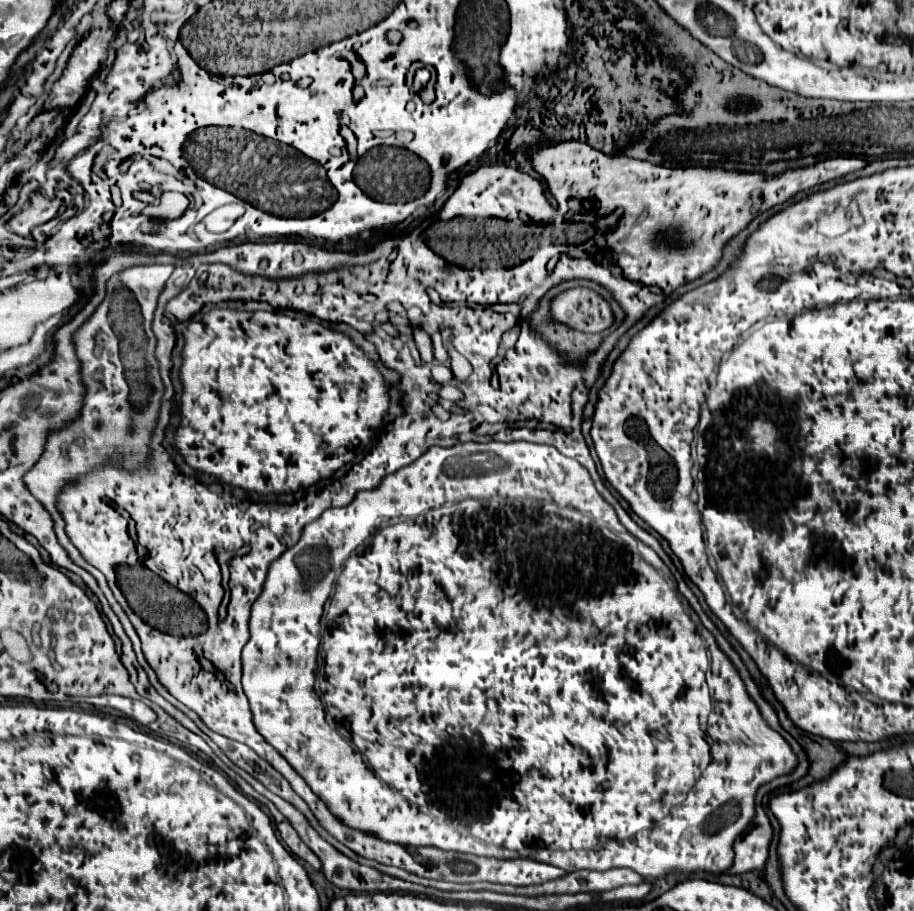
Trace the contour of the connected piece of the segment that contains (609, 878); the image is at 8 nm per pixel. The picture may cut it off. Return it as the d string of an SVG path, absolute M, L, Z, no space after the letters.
M610 869L610 871L572 871L564 877L558 877L556 881L540 883L540 885L528 885L528 887L514 887L506 885L508 893L518 895L550 895L550 893L602 893L610 891L622 885L638 885L644 879L638 873L632 873L632 869Z

